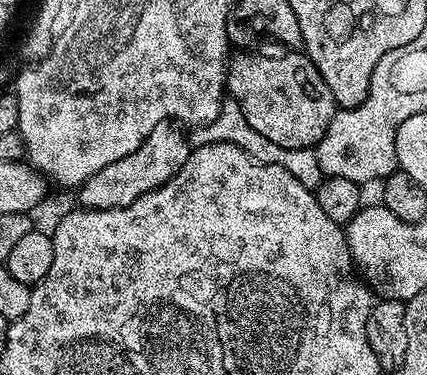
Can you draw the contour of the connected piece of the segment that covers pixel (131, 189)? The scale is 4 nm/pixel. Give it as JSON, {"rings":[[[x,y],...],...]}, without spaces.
{"rings":[[[166,123],[155,127],[143,143],[131,155],[103,167],[91,179],[79,186],[80,204],[86,209],[118,209],[127,207],[139,199],[139,195],[147,195],[147,191],[155,191],[163,183],[167,183],[187,163],[191,152],[191,141],[180,133],[182,130],[176,124]]]}

